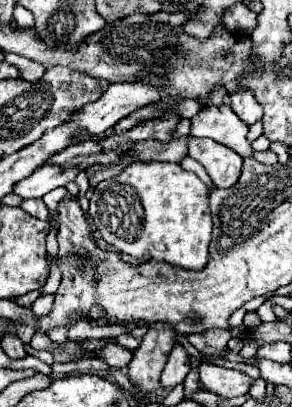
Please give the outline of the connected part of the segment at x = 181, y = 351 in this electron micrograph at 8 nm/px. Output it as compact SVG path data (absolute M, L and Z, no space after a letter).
M177 343L177 345L173 347L171 355L169 355L169 361L167 361L165 369L163 369L161 385L167 387L167 389L171 389L171 387L175 387L177 383L183 383L185 377L187 377L187 373L189 373L189 369L191 369L191 357L189 357L189 353L185 351L185 347Z

